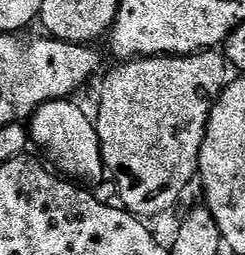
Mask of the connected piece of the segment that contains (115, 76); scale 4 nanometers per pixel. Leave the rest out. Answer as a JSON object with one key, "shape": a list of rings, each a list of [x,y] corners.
{"shape":[[[216,49],[160,58],[125,60],[110,72],[101,86],[101,103],[97,106],[95,125],[101,145],[102,160],[108,177],[117,185],[120,205],[130,214],[150,220],[169,210],[181,198],[189,181],[198,177],[197,161],[207,132],[209,113],[227,85],[227,61]]]}

